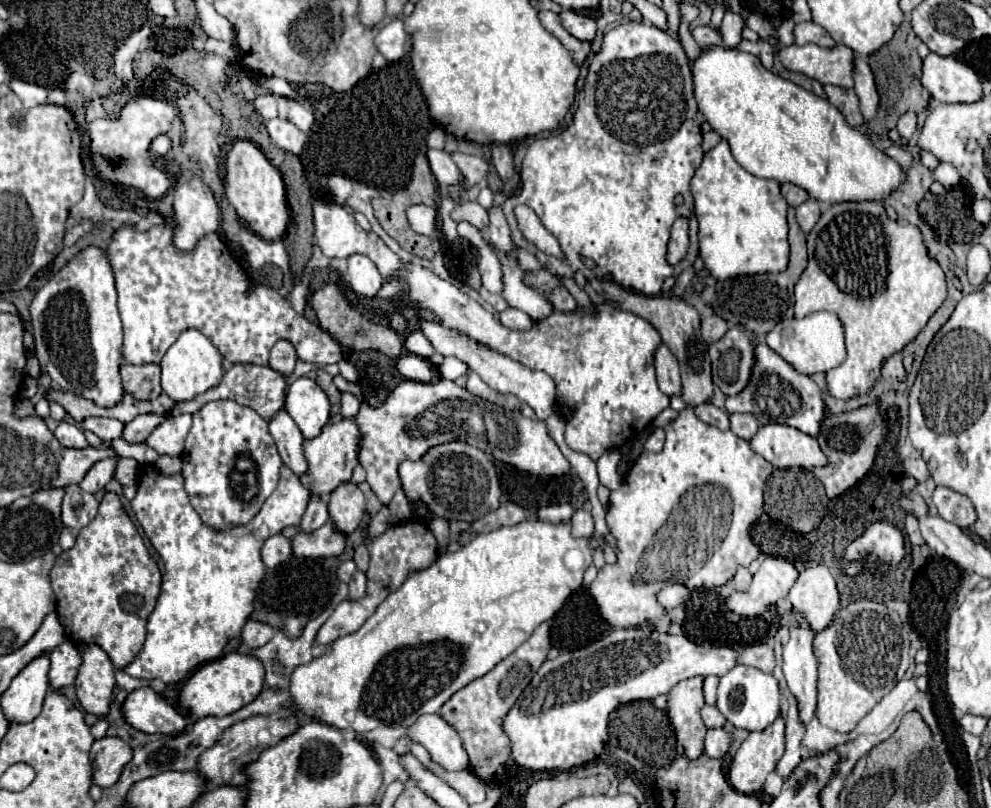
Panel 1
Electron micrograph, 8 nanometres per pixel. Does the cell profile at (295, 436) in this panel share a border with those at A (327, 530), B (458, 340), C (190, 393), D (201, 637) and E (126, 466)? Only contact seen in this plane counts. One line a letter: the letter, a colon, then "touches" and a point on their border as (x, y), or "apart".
A: apart
B: apart
C: apart
D: touches (291, 471)
E: apart

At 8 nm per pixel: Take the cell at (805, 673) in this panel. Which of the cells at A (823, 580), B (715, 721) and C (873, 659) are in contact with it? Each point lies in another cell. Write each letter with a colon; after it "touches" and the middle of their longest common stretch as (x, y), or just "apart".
A: touches (809, 625)
B: apart
C: touches (816, 673)

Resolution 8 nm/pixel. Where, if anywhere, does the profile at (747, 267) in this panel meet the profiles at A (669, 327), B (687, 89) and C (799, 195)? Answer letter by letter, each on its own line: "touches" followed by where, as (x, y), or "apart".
A: apart
B: touches (693, 204)
C: touches (783, 196)

